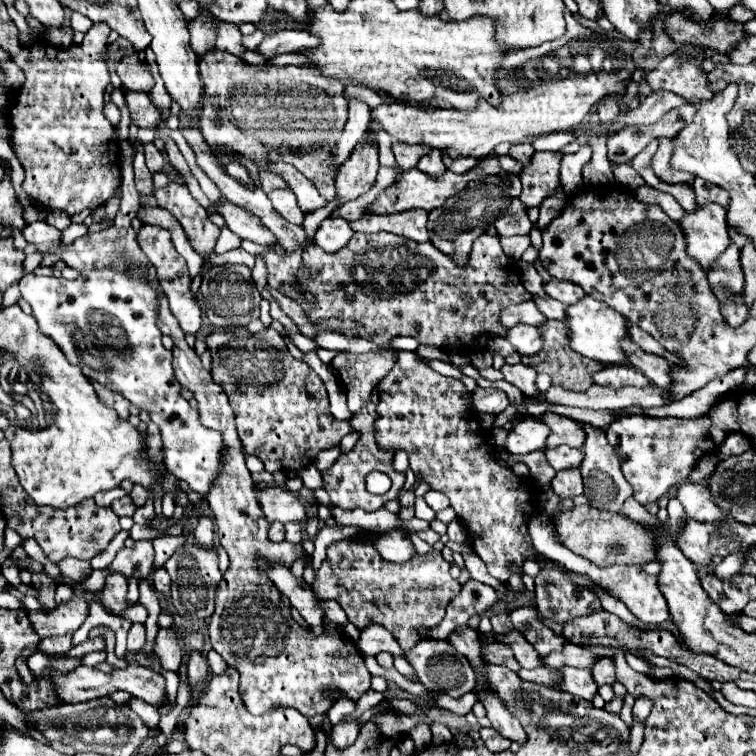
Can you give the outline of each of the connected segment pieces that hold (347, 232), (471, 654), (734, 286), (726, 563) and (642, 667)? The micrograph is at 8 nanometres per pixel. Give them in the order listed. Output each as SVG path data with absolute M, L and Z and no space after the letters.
M328 217L318 227L318 231L314 235L314 243L320 245L324 251L334 253L334 251L342 249L350 241L352 235L354 235L354 231L350 229L350 223L346 219Z
M470 627L458 629L456 633L450 635L450 643L456 647L458 653L462 653L462 655L468 657L468 661L472 663L472 667L482 667L484 659L480 657L482 641L480 641L478 631L474 631L474 629L470 629Z
M730 243L728 249L724 249L712 267L706 267L708 281L712 285L722 283L732 293L740 293L744 287L744 273L740 265L740 249L736 243Z
M732 553L728 555L716 569L714 569L714 575L718 579L726 579L726 577L734 577L734 575L740 575L740 565L742 565L744 557L740 557L740 553Z
M626 651L626 661L628 661L628 665L632 667L632 669L636 669L636 671L640 671L640 673L650 673L650 663L644 659L644 657L640 657L640 655L634 655L634 653L630 653L630 651Z

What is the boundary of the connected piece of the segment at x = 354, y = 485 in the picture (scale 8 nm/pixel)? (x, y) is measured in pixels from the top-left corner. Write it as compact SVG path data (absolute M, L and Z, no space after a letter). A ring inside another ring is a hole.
M374 391L374 393L372 393L372 401L368 401L358 413L352 415L350 423L352 423L354 431L358 431L358 433L362 435L360 441L356 443L356 447L354 447L350 453L344 453L328 471L322 473L324 489L328 491L330 501L332 501L336 507L345 510L362 508L375 511L383 507L386 501L398 499L398 493L400 493L400 489L402 489L402 485L404 485L404 481L406 481L404 473L400 473L400 471L396 471L396 469L392 467L392 459L394 459L392 449L382 449L382 447L376 443L376 437L374 437L374 431L376 431L374 421L378 419L378 413L376 413L378 401L380 401L378 391ZM370 471L382 471L382 473L386 473L386 475L392 479L392 489L390 489L388 493L384 493L384 495L372 495L372 493L368 493L364 479L366 479L366 475L368 475Z

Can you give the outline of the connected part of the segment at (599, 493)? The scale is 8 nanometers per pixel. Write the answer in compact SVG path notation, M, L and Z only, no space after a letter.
M582 425L586 431L586 443L584 443L584 461L580 465L580 473L582 473L582 481L584 481L584 495L590 499L592 507L602 509L602 511L612 511L612 513L624 513L628 517L632 517L634 521L644 521L644 525L652 525L652 527L660 527L658 517L650 515L644 505L640 505L634 497L632 497L632 487L628 485L628 481L624 481L624 475L620 473L620 461L616 457L616 451L612 449L612 445L606 439L606 431L604 429L596 429L592 425Z

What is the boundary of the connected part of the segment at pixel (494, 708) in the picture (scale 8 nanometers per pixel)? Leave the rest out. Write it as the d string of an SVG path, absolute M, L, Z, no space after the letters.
M486 689L480 691L480 699L482 699L482 703L484 703L486 711L488 711L488 719L492 721L492 727L494 727L502 737L524 745L526 739L528 739L528 735L524 733L520 721L504 707L504 703L502 703L494 693L490 693L490 691L486 691Z

